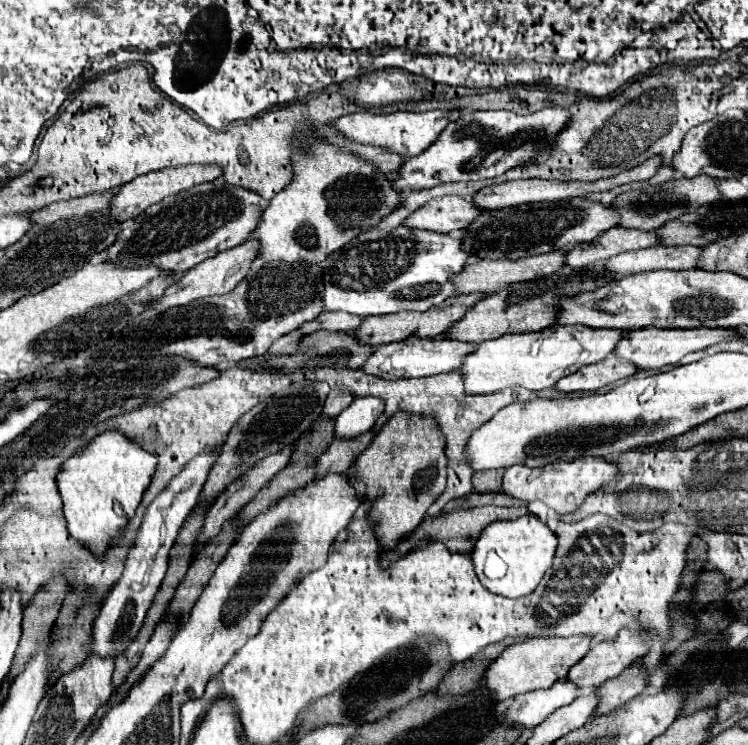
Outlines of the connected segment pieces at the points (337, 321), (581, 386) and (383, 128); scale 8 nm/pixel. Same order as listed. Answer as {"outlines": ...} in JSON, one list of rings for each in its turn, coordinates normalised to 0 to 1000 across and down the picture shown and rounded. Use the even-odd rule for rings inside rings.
{"outlines":[[[[433,419],[433,421],[428,421],[428,427],[422,427],[417,432],[409,432],[401,443],[412,446],[412,448],[422,446],[422,443],[473,446],[481,438],[481,432],[484,432],[484,427],[476,424],[476,421],[468,421],[468,419]]],[[[816,475],[805,486],[781,491],[773,499],[757,505],[743,518],[754,526],[794,526],[810,515],[842,507],[845,502],[850,502],[850,491],[842,483],[824,481]]],[[[481,148],[476,153],[465,153],[449,161],[449,169],[476,191],[505,193],[529,201],[537,209],[559,209],[578,191],[586,188],[591,174],[615,156],[615,148],[572,148],[572,150],[521,150],[521,153],[500,153],[492,148]]]]}

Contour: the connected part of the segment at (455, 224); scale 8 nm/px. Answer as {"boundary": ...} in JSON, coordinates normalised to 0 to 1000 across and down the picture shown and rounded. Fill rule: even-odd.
{"boundary":[[[591,263],[559,279],[543,295],[543,303],[583,311],[607,311],[623,309],[642,287],[644,279],[631,268],[623,268],[618,263]]]}

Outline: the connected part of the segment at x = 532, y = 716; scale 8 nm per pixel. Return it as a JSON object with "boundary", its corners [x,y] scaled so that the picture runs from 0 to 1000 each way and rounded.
{"boundary":[[[743,915],[743,921],[735,921],[733,926],[714,926],[706,932],[695,932],[687,937],[687,945],[674,958],[674,969],[684,974],[719,974],[727,969],[741,953],[767,942],[773,934],[773,921],[765,915]]]}

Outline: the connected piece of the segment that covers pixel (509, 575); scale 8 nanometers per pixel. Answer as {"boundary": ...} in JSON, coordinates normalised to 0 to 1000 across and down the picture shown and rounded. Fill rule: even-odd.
{"boundary":[[[703,690],[693,698],[658,701],[655,706],[650,706],[634,728],[628,746],[634,768],[652,795],[676,803],[695,803],[701,797],[709,797],[725,779],[727,768],[738,760],[743,733],[746,725],[735,714],[735,709],[717,693]]]}

